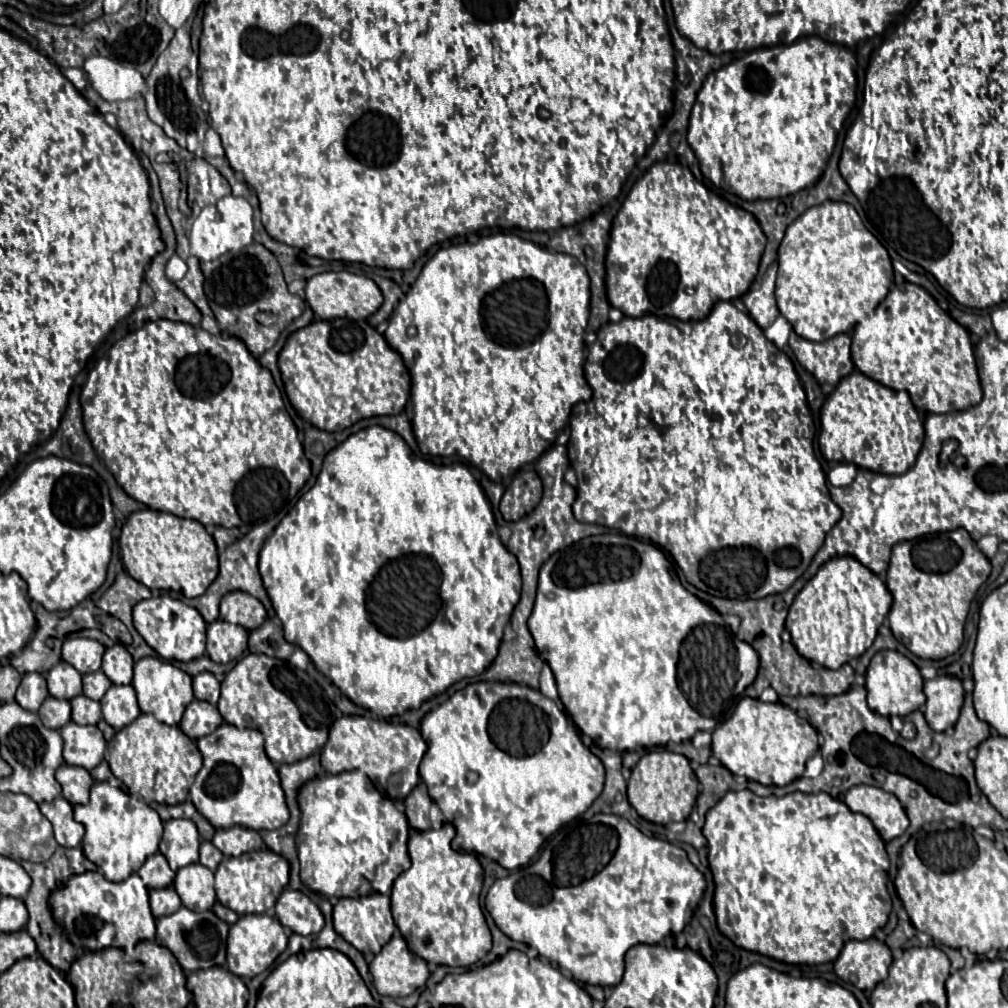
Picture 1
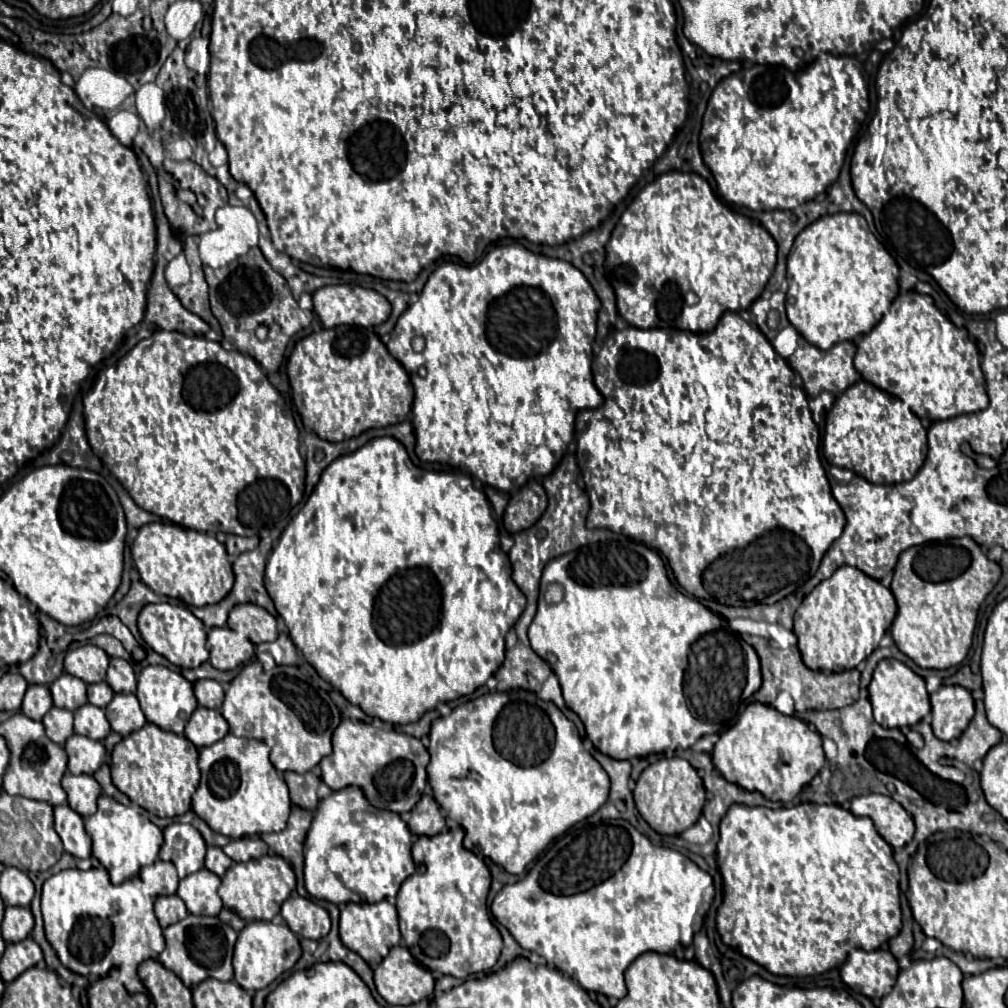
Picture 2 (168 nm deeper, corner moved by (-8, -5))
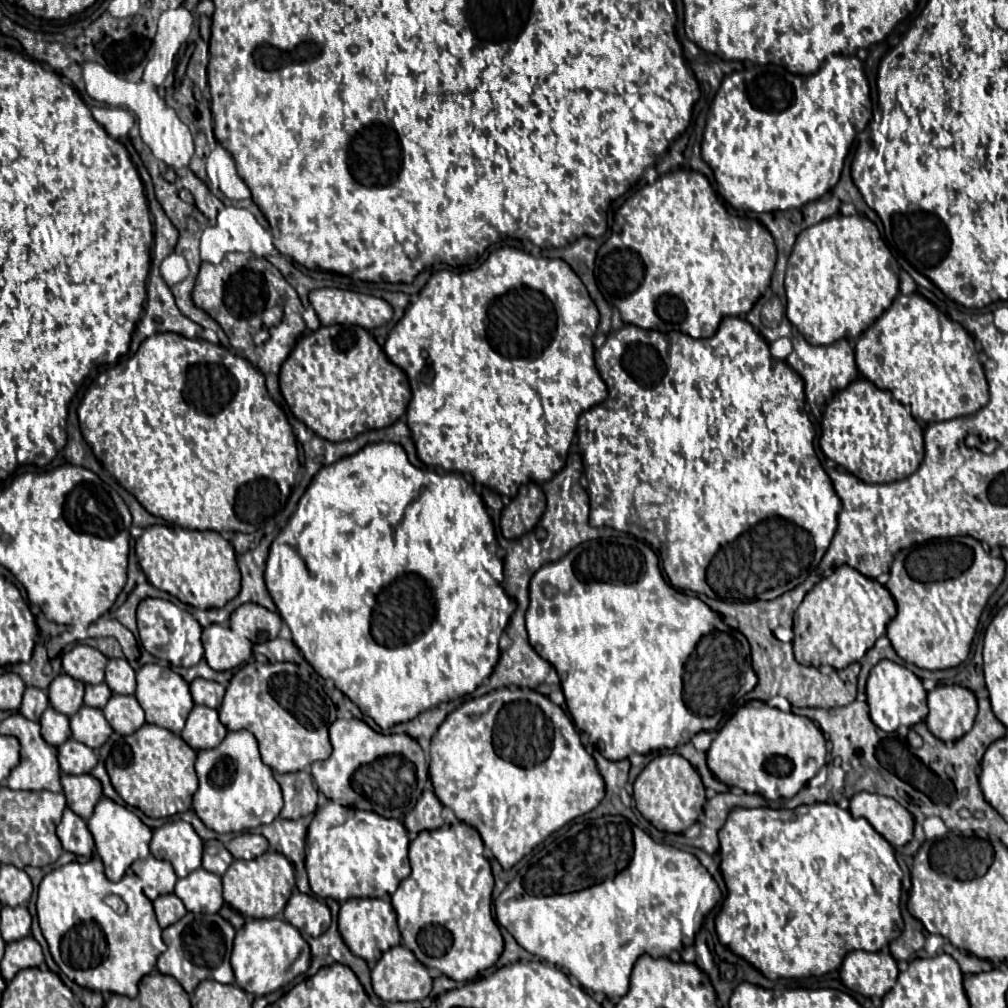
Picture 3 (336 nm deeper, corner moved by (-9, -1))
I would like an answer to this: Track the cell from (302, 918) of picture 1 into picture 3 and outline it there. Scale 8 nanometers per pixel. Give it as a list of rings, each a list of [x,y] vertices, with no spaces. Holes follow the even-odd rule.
[[[295,891],[285,905],[285,919],[293,923],[301,933],[317,937],[329,929],[331,913],[329,907],[317,901],[313,895],[305,895]]]

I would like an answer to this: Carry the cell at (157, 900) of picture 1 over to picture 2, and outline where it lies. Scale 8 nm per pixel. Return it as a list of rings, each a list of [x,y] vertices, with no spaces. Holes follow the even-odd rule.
[[[178,895],[156,897],[156,901],[154,901],[154,913],[156,913],[156,919],[160,921],[162,929],[172,925],[172,923],[178,923],[180,919],[188,917],[186,905],[184,905],[184,901]]]

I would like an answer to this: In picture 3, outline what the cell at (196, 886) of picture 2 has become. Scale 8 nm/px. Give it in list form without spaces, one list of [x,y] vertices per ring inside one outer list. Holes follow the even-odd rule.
[[[199,867],[175,885],[175,895],[193,913],[217,913],[223,907],[221,877]]]

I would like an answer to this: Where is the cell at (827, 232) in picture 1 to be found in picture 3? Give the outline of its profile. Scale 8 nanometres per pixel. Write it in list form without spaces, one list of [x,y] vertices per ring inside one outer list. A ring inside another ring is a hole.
[[[833,215],[797,235],[789,255],[787,319],[811,345],[857,339],[899,293],[899,265],[877,227],[861,215]]]

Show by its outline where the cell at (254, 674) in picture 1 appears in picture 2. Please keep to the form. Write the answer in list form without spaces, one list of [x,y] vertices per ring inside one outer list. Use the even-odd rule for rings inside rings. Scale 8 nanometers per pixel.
[[[260,661],[246,665],[230,683],[222,705],[222,717],[236,737],[252,737],[268,745],[272,765],[278,771],[306,773],[322,757],[332,753],[332,733],[340,723],[340,711],[330,695],[294,665],[276,665],[266,671]]]

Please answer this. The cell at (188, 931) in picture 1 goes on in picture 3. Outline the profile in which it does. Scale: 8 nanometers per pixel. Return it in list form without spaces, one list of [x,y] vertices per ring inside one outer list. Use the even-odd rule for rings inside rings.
[[[187,913],[183,919],[163,929],[163,941],[167,945],[167,951],[159,955],[157,971],[175,977],[187,993],[193,993],[195,987],[205,979],[215,979],[219,983],[233,983],[235,975],[229,965],[233,937],[235,929],[221,915]]]

